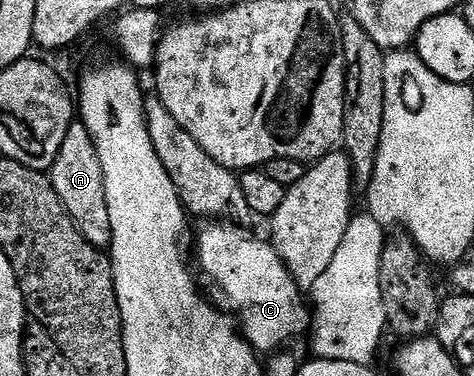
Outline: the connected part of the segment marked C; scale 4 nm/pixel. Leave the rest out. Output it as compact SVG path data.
M209 221L204 224L205 227L197 235L197 267L201 270L201 275L205 278L204 290L207 292L208 298L211 300L214 307L218 311L223 311L228 313L235 320L236 326L239 328L241 335L244 336L246 342L253 347L253 350L258 353L273 353L278 349L284 348L285 343L297 330L301 327L301 322L306 322L307 319L307 307L301 304L301 295L303 295L302 290L298 287L297 283L294 282L289 271L283 265L283 261L278 257L277 251L273 248L272 242L266 241L265 243L261 239L256 239L253 235L248 235L245 231L240 231L239 228L233 227L237 225L226 225L221 221Z

